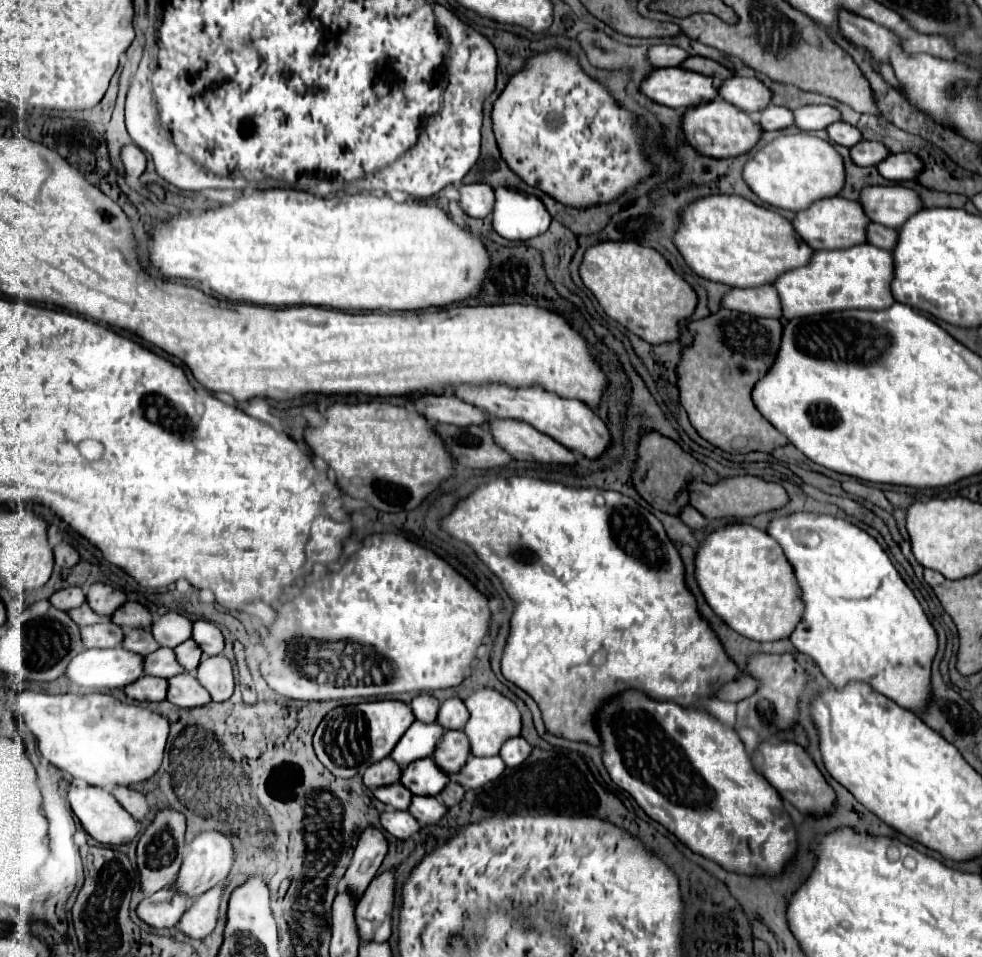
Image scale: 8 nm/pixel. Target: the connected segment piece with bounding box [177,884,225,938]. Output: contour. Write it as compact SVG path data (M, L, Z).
M219 884L207 890L205 894L201 894L197 902L193 902L191 908L183 914L177 928L191 938L205 938L207 934L211 934L217 924L223 892L225 892L225 884Z

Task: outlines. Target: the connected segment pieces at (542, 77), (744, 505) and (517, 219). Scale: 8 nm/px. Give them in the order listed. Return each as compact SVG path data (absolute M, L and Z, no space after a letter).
M559 50L533 58L533 62L525 66L525 72L509 82L493 104L493 130L509 168L529 186L547 192L567 206L585 208L597 202L611 202L651 172L651 164L639 152L639 128L633 124L633 116L615 106L607 90L583 74L575 58Z
M733 476L721 478L717 484L691 482L689 484L689 504L697 508L705 518L723 518L723 516L755 516L759 512L777 510L787 504L787 492L775 482L765 482L757 476Z
M499 186L495 188L491 222L493 230L507 240L529 240L549 228L551 216L537 196Z

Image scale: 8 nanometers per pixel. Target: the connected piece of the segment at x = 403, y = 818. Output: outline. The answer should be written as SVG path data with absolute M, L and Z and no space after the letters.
M385 810L381 814L381 826L399 840L413 836L419 830L417 820L409 812L401 812L401 810Z

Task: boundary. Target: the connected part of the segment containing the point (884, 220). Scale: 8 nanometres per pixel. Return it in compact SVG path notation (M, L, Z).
M865 186L861 188L857 202L871 222L895 230L905 222L905 218L909 218L909 214L921 210L919 196L903 186Z

